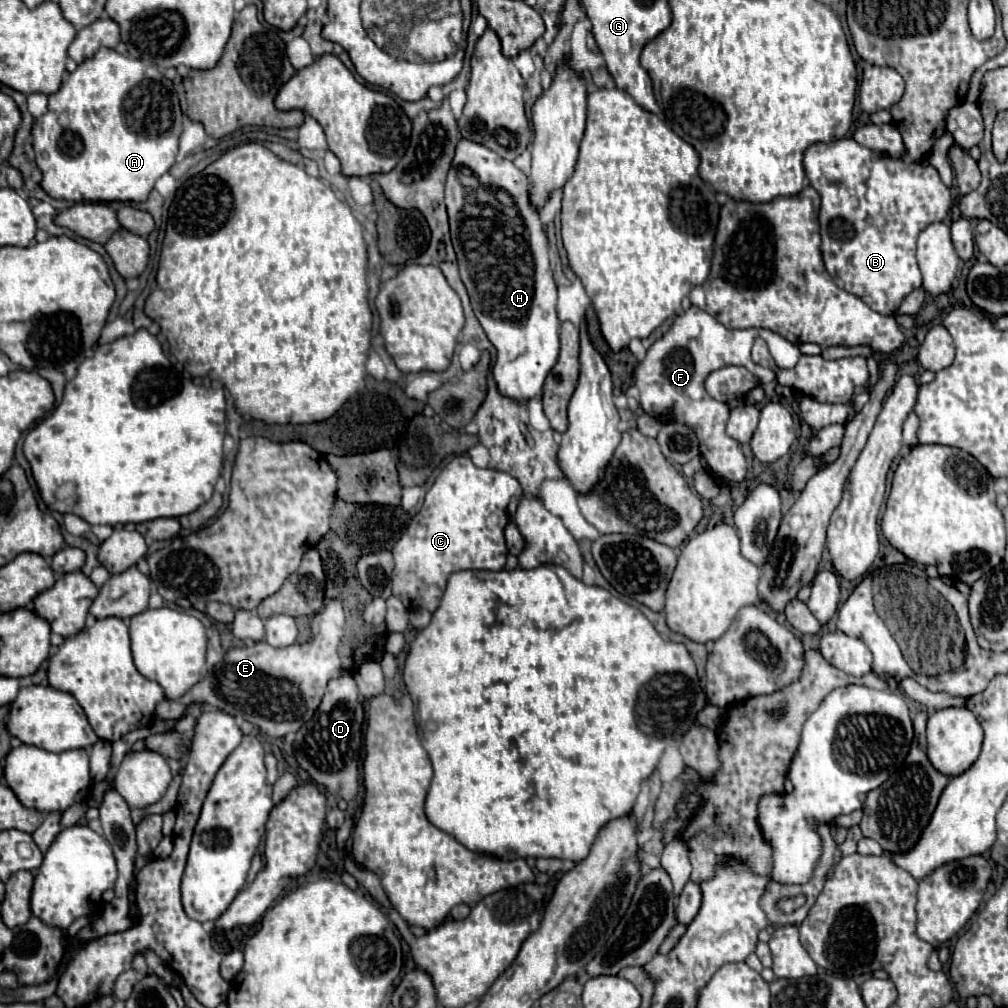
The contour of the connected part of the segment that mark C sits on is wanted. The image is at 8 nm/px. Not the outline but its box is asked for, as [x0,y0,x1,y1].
[393,457,523,613]

